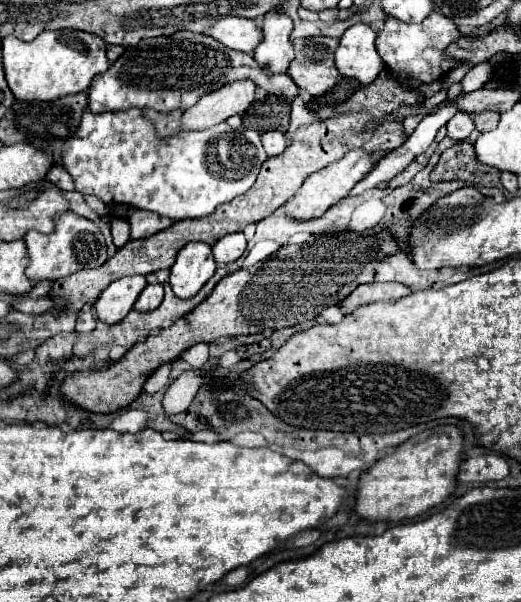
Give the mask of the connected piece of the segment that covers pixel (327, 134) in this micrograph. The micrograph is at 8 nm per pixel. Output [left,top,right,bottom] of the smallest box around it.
[50,69,442,313]

